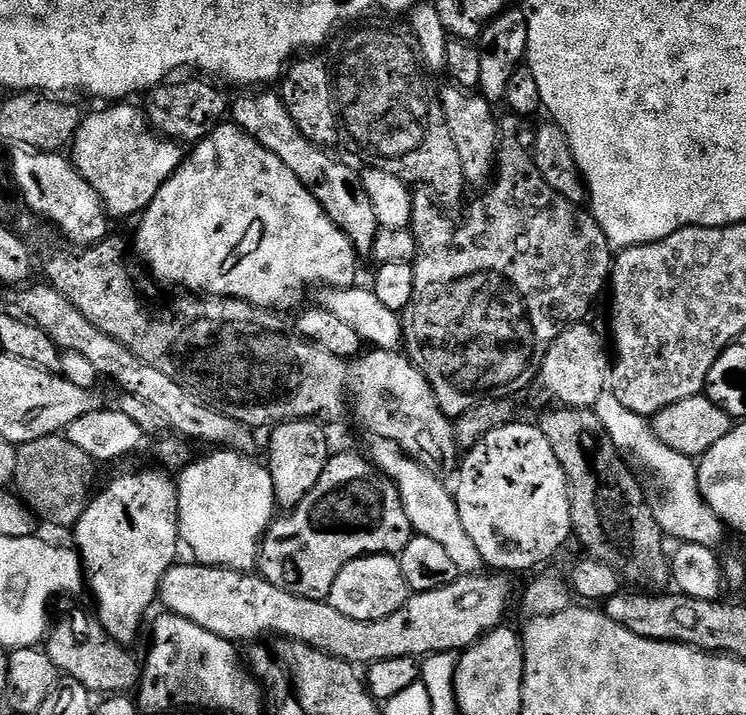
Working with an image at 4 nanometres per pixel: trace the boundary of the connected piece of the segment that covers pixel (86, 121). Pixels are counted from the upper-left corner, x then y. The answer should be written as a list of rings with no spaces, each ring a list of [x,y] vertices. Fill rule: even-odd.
[[[132,102],[104,106],[101,112],[83,117],[70,145],[70,159],[86,182],[100,196],[109,217],[139,217],[165,182],[180,168],[181,145],[160,135],[148,123],[147,115]]]

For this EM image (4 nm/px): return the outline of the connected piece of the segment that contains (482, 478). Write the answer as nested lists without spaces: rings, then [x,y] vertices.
[[[513,422],[491,430],[475,446],[467,449],[463,456],[459,461],[460,477],[454,487],[458,518],[462,518],[466,534],[470,534],[474,546],[478,546],[478,554],[489,569],[504,574],[528,572],[546,563],[568,539],[573,539],[566,474],[558,458],[554,458],[554,449],[550,447],[550,442],[546,442],[546,434],[542,434],[535,423]]]

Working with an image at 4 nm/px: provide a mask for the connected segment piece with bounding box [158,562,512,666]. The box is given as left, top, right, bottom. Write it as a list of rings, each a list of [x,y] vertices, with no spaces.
[[[191,563],[173,564],[162,578],[158,600],[161,605],[165,604],[163,607],[167,611],[202,626],[202,630],[210,630],[210,634],[218,634],[218,638],[241,642],[240,640],[252,640],[263,632],[273,632],[276,638],[297,640],[353,666],[367,666],[382,662],[386,658],[423,658],[434,652],[459,654],[471,644],[477,644],[486,632],[501,627],[503,620],[500,619],[503,618],[504,611],[508,608],[508,599],[512,596],[512,584],[508,581],[511,579],[507,575],[461,574],[457,580],[450,582],[450,586],[409,595],[404,605],[386,618],[359,620],[346,618],[346,614],[342,614],[342,610],[338,610],[328,600],[311,600],[298,594],[290,594],[259,574],[239,572],[233,568],[217,568],[214,564]]]

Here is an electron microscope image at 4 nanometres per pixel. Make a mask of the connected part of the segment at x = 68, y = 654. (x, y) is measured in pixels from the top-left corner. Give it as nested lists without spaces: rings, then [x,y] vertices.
[[[76,612],[51,625],[46,637],[46,651],[58,671],[82,682],[82,686],[93,694],[128,694],[140,683],[141,661],[136,661],[128,653],[131,651],[100,625],[99,619],[92,617],[91,620],[84,612]]]

